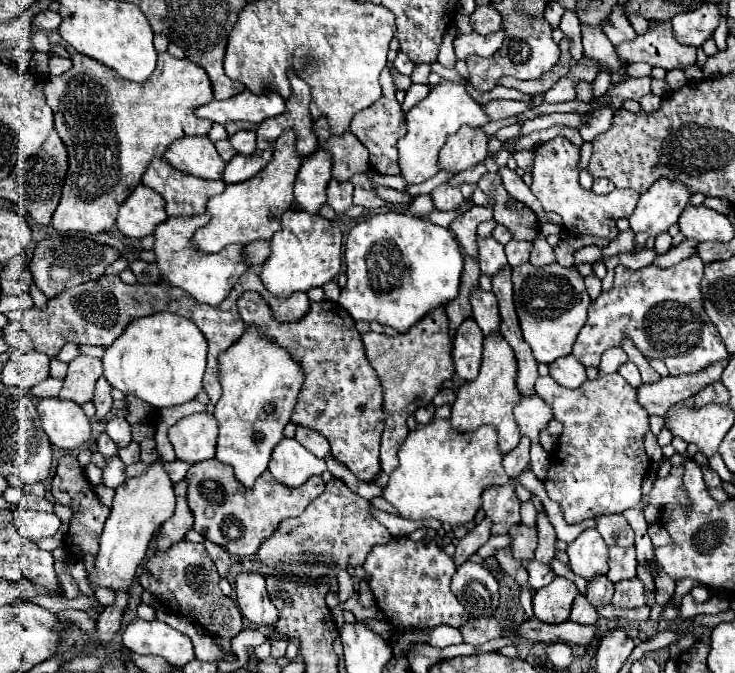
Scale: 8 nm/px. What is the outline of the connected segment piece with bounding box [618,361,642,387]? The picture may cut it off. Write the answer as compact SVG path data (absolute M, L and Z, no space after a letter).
M628 361L628 363L624 363L620 369L618 369L618 373L632 385L632 387L638 387L642 381L640 381L640 371L638 371L638 367L632 363L632 361Z

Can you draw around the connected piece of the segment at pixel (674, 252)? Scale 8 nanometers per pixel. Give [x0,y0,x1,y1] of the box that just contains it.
[654,239,698,267]

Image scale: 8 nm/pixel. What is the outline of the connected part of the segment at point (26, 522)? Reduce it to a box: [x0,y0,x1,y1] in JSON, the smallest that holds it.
[14,509,60,541]

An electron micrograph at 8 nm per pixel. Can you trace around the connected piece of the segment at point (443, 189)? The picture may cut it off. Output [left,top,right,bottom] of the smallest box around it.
[432,183,464,211]

